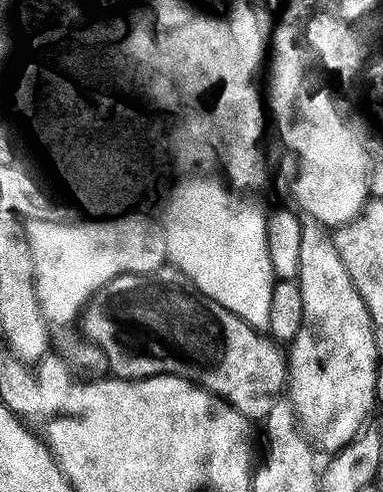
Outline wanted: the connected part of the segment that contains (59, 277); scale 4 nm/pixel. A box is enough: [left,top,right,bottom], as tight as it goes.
[24,212,162,323]

